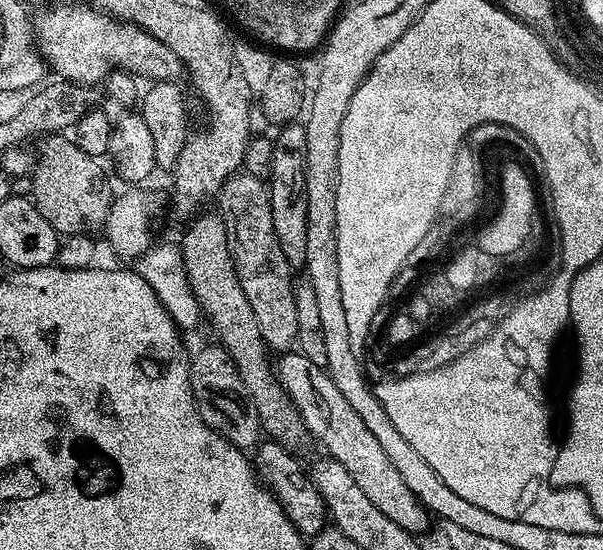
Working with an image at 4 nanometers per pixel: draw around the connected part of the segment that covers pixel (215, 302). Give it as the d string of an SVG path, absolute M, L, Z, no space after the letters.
M214 211L206 212L196 215L188 223L192 224L184 230L181 239L183 265L189 286L199 304L200 313L206 319L207 316L211 319L211 328L219 339L216 341L231 356L237 378L245 386L247 395L251 397L251 405L257 410L262 431L280 445L292 446L305 436L303 420L289 394L273 375L273 360L267 357L269 349L257 326L257 314L253 314L253 306L249 306L249 298L245 298L245 290L241 290L241 282L237 278L223 217Z

